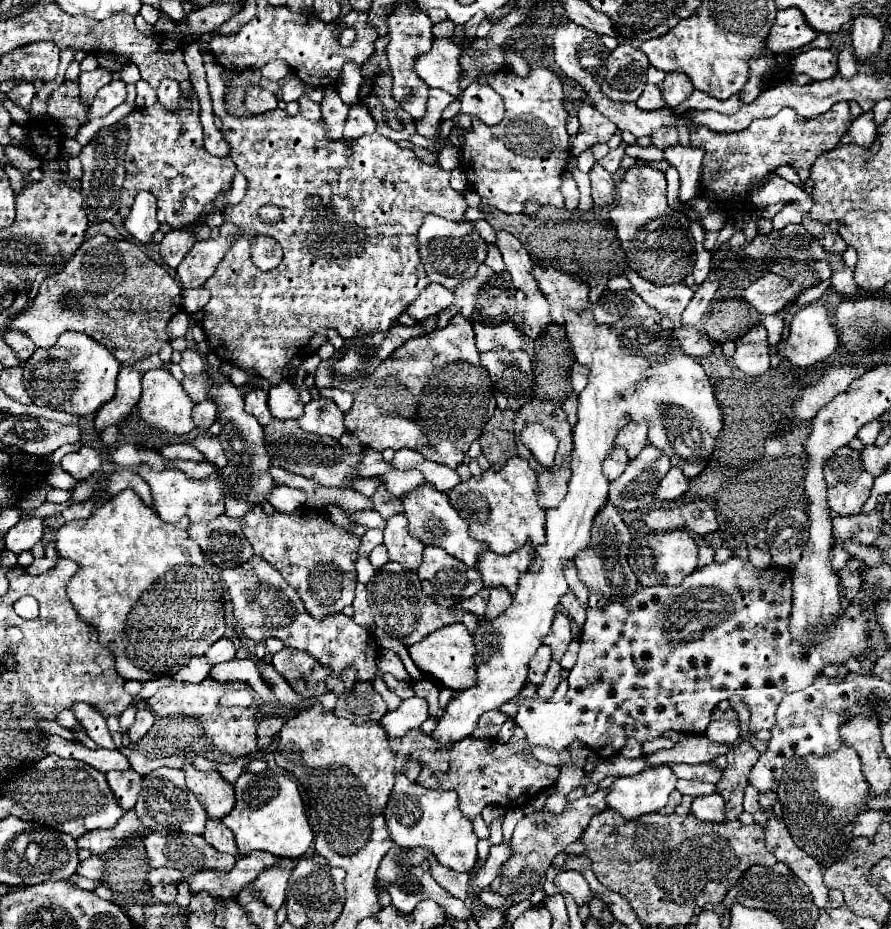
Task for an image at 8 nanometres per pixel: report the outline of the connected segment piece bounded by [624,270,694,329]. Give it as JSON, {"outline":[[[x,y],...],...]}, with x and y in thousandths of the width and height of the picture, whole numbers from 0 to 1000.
{"outline":[[[700,291],[700,297],[707,301],[709,312],[732,332],[743,336],[754,350],[754,353],[767,351],[765,335],[772,329],[779,314],[770,306],[759,308],[736,308],[723,299],[718,299],[712,291]]]}

